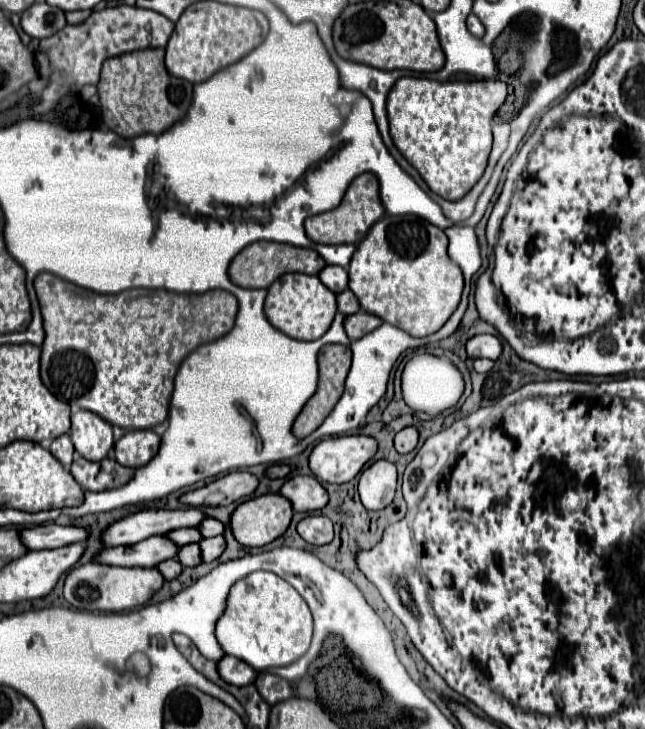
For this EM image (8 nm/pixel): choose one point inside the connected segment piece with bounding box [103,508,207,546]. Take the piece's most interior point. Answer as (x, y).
(141, 525)

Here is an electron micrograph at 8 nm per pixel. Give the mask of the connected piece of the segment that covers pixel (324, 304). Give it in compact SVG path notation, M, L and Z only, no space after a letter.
M285 274L275 280L265 300L265 314L269 322L295 340L317 340L321 338L337 312L335 294L317 278L309 274Z

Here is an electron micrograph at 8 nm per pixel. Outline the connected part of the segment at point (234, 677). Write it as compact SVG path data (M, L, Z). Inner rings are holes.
M225 656L221 662L219 662L219 674L225 682L229 684L235 684L235 686L247 686L247 684L253 684L255 678L257 678L257 670L251 668L247 662L239 660L239 658L233 658L233 656Z

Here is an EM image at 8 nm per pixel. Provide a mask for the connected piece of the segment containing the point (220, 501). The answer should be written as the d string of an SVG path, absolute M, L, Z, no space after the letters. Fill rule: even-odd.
M229 472L203 488L191 490L181 496L181 502L189 506L229 506L241 498L247 498L255 492L259 480L251 472Z

